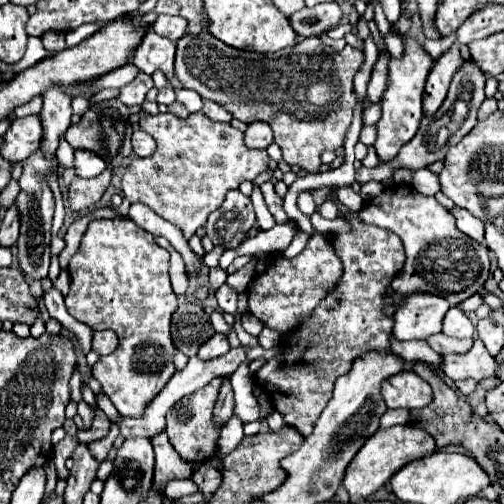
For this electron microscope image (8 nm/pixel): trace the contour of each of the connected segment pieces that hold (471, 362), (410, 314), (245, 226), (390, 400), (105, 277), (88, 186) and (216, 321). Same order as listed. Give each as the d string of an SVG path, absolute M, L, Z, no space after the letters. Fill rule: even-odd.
M475 339L473 349L469 353L443 355L443 361L441 361L441 371L453 381L467 379L467 377L481 381L485 377L491 377L495 369L497 369L497 361L489 355L489 351L479 339Z
M409 295L405 297L405 305L393 315L393 335L399 341L425 341L427 337L441 333L441 323L449 307L449 301L439 295Z
M239 189L229 191L223 205L207 219L205 231L213 245L235 249L245 239L247 231L255 225L253 203Z
M401 371L385 379L381 389L387 409L423 409L433 401L433 393L427 381L413 371Z
M127 217L115 219L93 219L81 239L77 253L69 261L71 291L65 297L67 311L81 323L89 323L93 331L111 329L119 337L117 349L101 357L93 367L93 377L101 383L101 389L113 401L121 415L141 415L145 403L157 395L165 383L171 379L173 367L173 341L171 341L171 315L177 309L177 295L169 281L169 251L159 247L155 235L141 229L135 221Z
M106 168L99 177L83 179L75 177L69 187L69 205L73 211L83 211L91 203L97 203L112 181L112 170Z
M215 309L213 313L211 313L211 323L213 323L213 327L215 327L215 331L217 333L223 333L223 335L229 335L229 325L225 323L225 319L223 319L223 313L219 311L219 309Z

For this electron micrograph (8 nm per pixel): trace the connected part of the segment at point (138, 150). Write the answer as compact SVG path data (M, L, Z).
M142 130L133 132L131 143L133 151L140 157L152 155L156 149L156 142L153 137Z

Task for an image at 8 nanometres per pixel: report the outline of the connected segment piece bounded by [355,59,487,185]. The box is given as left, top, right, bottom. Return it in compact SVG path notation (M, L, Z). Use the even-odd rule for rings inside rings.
M467 59L463 61L463 65L457 69L457 73L453 75L451 79L451 87L449 87L449 93L443 101L443 105L439 107L439 111L431 117L423 117L421 121L421 127L417 131L417 135L405 143L397 155L395 161L389 161L387 165L381 163L373 169L367 169L367 167L359 167L355 171L355 181L357 183L369 183L369 181L383 181L387 177L393 175L393 169L399 169L399 167L405 167L405 169L411 169L411 171L417 171L417 169L423 169L435 161L441 161L445 157L445 151L449 147L453 147L453 143L459 143L475 125L477 125L477 111L479 111L479 105L485 101L485 73L481 71L481 67L475 63L475 59Z

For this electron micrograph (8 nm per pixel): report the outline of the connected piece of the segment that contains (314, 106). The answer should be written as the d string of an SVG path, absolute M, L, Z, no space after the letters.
M205 29L199 35L185 35L177 41L177 57L175 71L177 79L187 89L197 91L205 99L213 99L221 103L225 109L233 113L235 119L243 123L265 121L273 129L273 139L283 151L283 161L295 167L305 169L307 173L315 173L321 165L321 151L335 151L343 145L345 131L351 125L351 115L355 107L355 93L351 91L353 75L363 63L363 53L355 47L347 45L343 51L335 51L319 41L319 37L309 37L297 43L295 47L281 49L277 53L249 53L237 51L233 47L225 47L219 39L213 39Z

